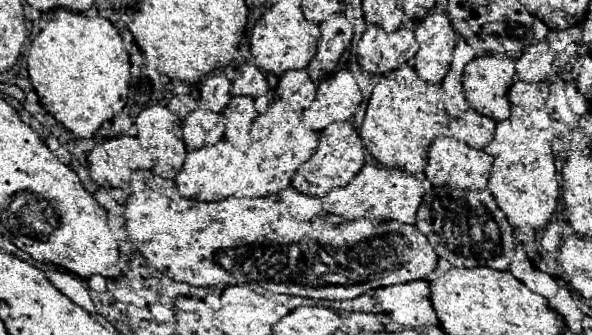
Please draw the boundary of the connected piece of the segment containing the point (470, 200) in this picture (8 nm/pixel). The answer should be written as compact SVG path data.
M432 184L416 212L416 230L426 236L438 258L450 266L486 264L506 270L506 254L512 250L512 226L500 212L494 196L486 188L462 188L454 184Z

